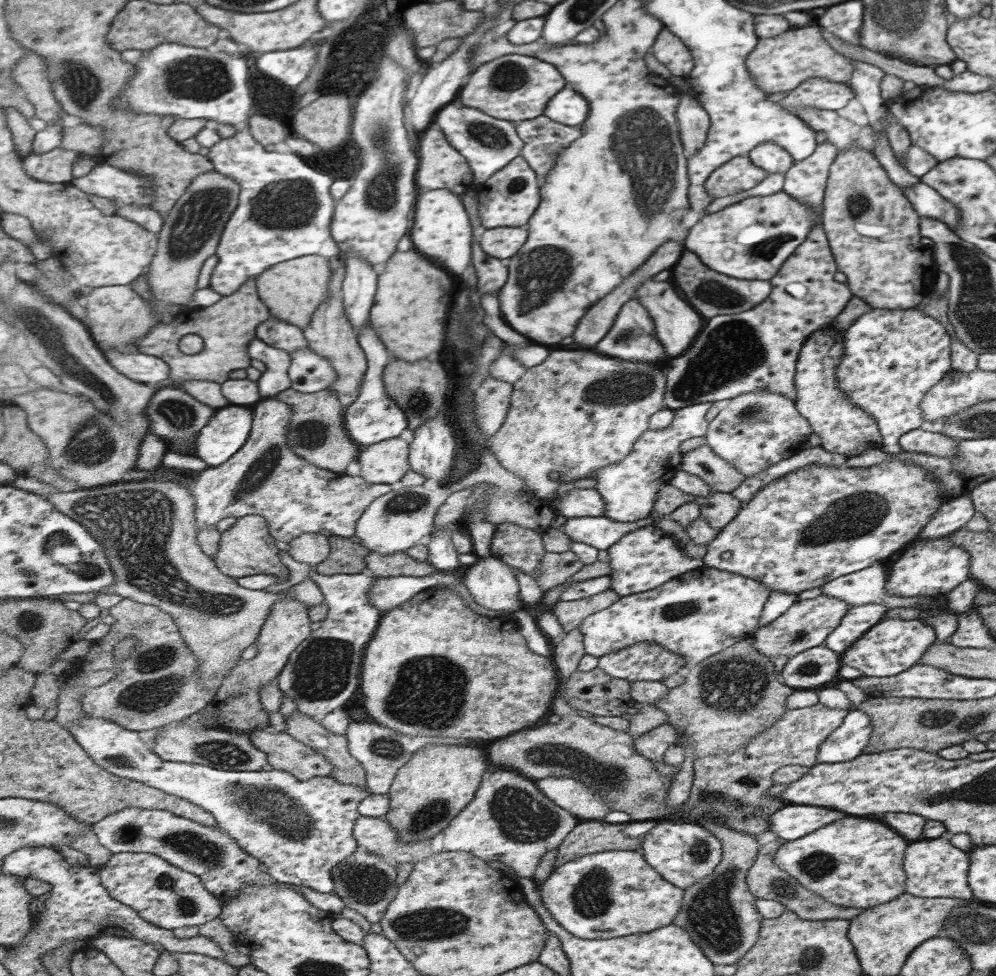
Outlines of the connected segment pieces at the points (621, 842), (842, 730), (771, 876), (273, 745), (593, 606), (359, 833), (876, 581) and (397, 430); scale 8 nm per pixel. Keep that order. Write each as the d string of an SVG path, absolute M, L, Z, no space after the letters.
M581 821L559 847L556 863L563 866L575 858L602 851L638 851L641 839L633 840L623 834L627 823L607 824L603 821Z
M856 708L849 710L839 728L819 746L817 762L833 764L859 756L869 742L869 733L868 716Z
M766 838L761 843L761 848L756 854L751 868L748 870L747 886L757 899L780 902L784 906L784 910L794 912L801 919L805 920L829 921L833 919L845 919L850 921L853 917L861 914L862 909L860 908L837 906L836 904L827 902L818 894L801 886L789 874L785 874L775 863L776 851L783 844L785 844L785 841L779 840L779 838Z
M255 730L250 737L259 750L268 754L268 763L275 770L289 771L302 781L331 776L335 769L323 753L287 731Z
M611 589L595 597L584 598L581 600L561 601L559 600L554 606L554 610L560 623L564 626L564 632L579 628L584 620L597 612L606 610L616 604L622 596L617 591Z
M361 816L357 819L354 836L359 846L365 850L399 861L408 859L417 850L412 845L400 844L399 835L386 818Z
M873 563L867 568L849 573L843 577L837 577L820 586L821 594L838 598L847 604L848 607L865 606L865 604L881 604L887 610L896 607L912 608L917 610L946 611L946 598L944 594L939 594L937 598L903 598L903 596L889 596L885 592L885 568L882 563Z
M368 322L365 330L361 330L360 339L361 347L364 348L365 354L368 356L368 370L363 382L363 386L359 389L359 393L354 397L354 403L346 408L344 412L345 424L348 434L355 442L364 448L390 438L401 436L408 429L409 421L405 411L399 407L399 404L387 393L383 377L385 368L392 361L389 349L383 344L383 340L377 330L373 330L373 323Z

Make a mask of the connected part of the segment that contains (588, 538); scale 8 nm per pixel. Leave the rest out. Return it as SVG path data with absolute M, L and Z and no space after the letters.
M603 515L568 519L564 530L577 542L609 550L628 532L633 532L635 525L636 522L617 522Z

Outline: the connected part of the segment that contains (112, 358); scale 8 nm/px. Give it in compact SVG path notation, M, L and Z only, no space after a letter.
M104 350L106 359L118 372L146 385L164 386L169 384L169 364L155 355L135 351Z

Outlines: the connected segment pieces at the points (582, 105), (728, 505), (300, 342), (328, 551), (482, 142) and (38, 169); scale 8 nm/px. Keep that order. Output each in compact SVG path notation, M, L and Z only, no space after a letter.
M564 88L553 97L553 102L549 102L545 116L563 125L577 126L589 118L589 102L577 90Z
M717 490L703 499L698 498L697 504L701 516L717 531L731 522L741 507L740 500L733 498L731 493Z
M273 314L267 321L261 323L258 338L269 346L289 351L291 354L309 347L304 330Z
M305 533L299 538L287 543L290 547L287 553L296 561L306 562L311 566L311 569L313 569L315 566L320 565L324 560L327 560L332 554L331 541L332 539L329 538L328 534Z
M459 100L444 106L437 115L437 124L445 132L451 146L455 146L472 166L475 184L486 183L495 173L507 168L512 161L521 156L524 139L517 131L517 124L505 119L489 116L479 109L465 106Z
M57 147L45 154L29 153L24 159L25 170L40 181L71 183L73 167L83 154Z

